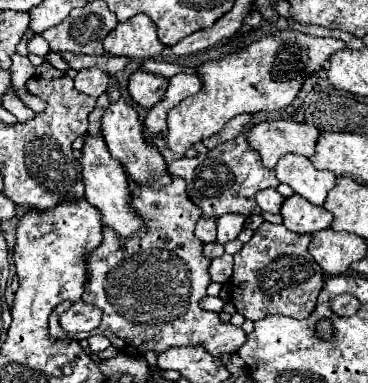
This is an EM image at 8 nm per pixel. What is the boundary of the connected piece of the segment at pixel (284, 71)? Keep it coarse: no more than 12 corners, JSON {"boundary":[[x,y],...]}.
{"boundary":[[286,28],[196,66],[168,112],[174,154],[238,114],[288,106],[338,38]]}

